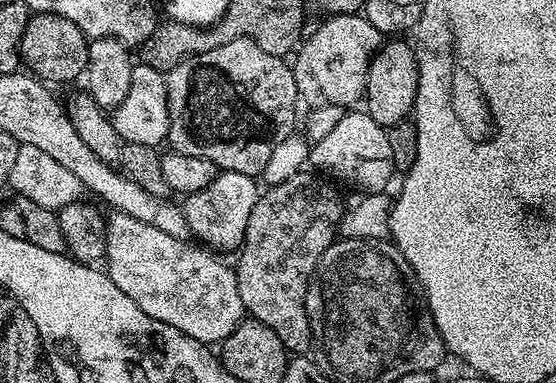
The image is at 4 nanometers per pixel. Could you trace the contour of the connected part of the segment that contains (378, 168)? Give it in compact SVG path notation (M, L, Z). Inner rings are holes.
M359 108L346 112L326 137L322 137L321 141L310 147L309 162L316 171L322 172L328 179L336 183L344 182L347 186L356 186L359 192L368 194L386 191L386 186L391 182L391 173L397 170L386 129L377 124L373 116Z

